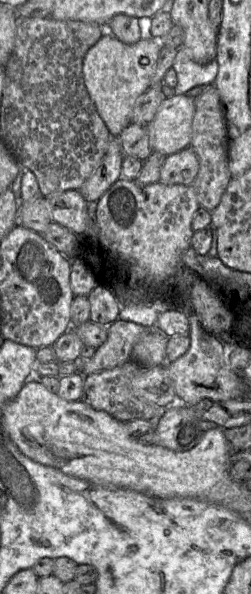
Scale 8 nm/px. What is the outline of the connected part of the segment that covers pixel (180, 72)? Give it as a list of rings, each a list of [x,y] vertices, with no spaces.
[[[184,47],[178,48],[172,68],[176,71],[178,82],[173,89],[173,95],[184,94],[195,86],[211,85],[218,73],[217,59],[207,64],[193,61]]]

